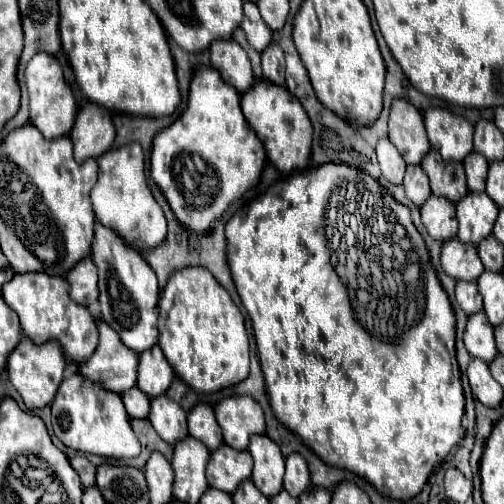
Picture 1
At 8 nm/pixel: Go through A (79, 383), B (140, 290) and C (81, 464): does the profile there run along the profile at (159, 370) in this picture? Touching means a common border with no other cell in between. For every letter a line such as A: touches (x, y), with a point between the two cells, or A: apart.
A: apart
B: touches (148, 349)
C: apart

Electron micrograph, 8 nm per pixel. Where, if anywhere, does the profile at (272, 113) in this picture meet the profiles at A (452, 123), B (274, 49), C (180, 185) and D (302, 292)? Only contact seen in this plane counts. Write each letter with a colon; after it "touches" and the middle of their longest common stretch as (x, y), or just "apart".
A: apart
B: touches (273, 81)
C: touches (252, 127)
D: touches (296, 169)

